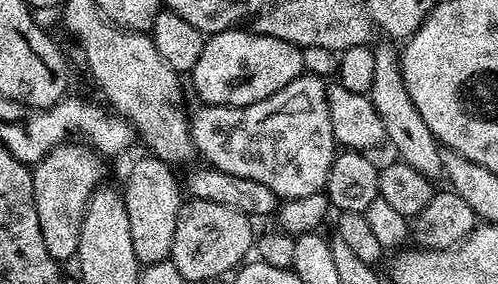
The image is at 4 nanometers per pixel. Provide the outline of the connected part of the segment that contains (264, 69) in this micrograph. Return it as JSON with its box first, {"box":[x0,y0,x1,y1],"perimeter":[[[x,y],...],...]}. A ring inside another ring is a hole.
{"box":[192,27,303,108],"perimeter":[[[241,27],[229,28],[226,32],[215,32],[209,37],[200,52],[200,59],[196,62],[192,73],[194,92],[202,99],[201,103],[216,108],[243,108],[252,102],[260,102],[276,90],[284,90],[297,76],[303,75],[302,49],[292,42],[284,42],[280,38],[261,36],[258,32],[247,30],[242,32]]]}

